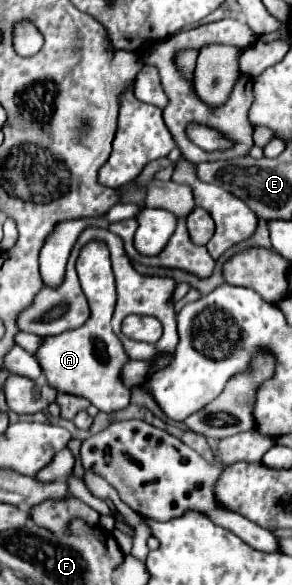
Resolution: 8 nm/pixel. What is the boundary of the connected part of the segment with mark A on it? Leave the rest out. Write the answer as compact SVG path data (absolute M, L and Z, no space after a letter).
M88 243L76 261L76 271L84 295L88 297L90 317L84 325L64 331L60 335L42 337L34 357L38 359L48 383L62 393L72 393L90 399L104 413L120 411L130 403L130 389L124 387L118 379L120 367L128 361L120 339L112 333L110 319L116 305L116 287L110 267L108 249L102 243Z

